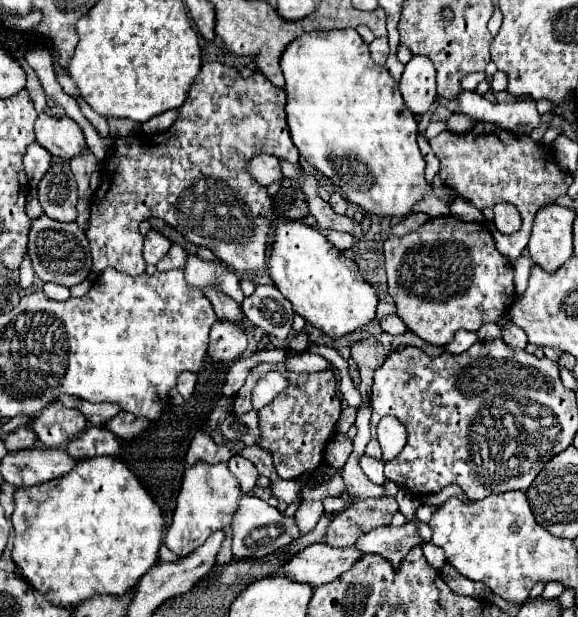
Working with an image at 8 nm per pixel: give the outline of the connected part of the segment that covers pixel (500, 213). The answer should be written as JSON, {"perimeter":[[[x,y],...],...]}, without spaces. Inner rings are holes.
{"perimeter":[[[499,202],[499,204],[495,204],[493,212],[495,212],[493,224],[501,234],[513,234],[521,228],[521,216],[519,216],[517,208],[513,208],[513,204]]]}

